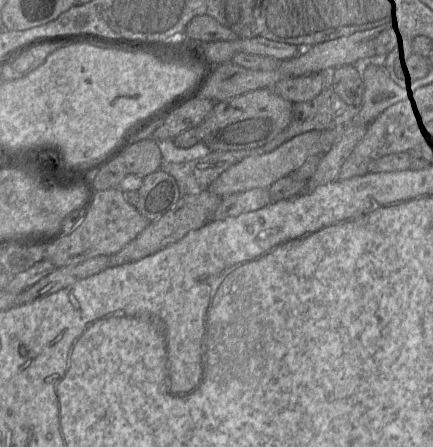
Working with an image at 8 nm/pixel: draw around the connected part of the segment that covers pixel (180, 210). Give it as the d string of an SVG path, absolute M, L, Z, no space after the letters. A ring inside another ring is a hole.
M204 190L198 194L188 194L181 196L172 208L167 210L158 219L151 221L142 232L140 232L120 251L110 255L110 266L118 266L137 261L159 251L160 249L174 242L179 241L189 232L200 228L212 220L212 215L219 207L222 200L222 197L212 193L209 190Z

